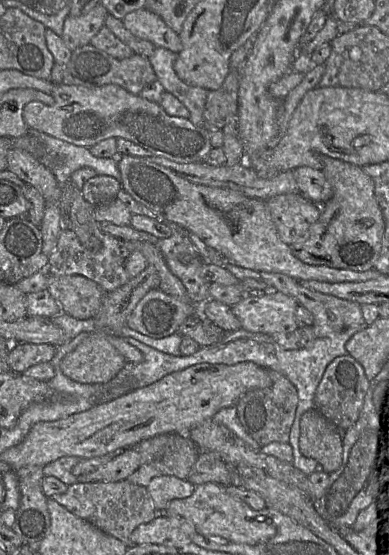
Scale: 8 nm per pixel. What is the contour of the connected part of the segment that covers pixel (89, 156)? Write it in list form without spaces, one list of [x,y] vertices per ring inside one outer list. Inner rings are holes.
[[[29,128],[28,134],[37,137],[47,147],[63,156],[63,165],[51,171],[60,187],[71,181],[82,190],[85,182],[96,174],[112,176],[121,182],[117,157],[96,157],[87,147],[77,146],[35,129]]]

